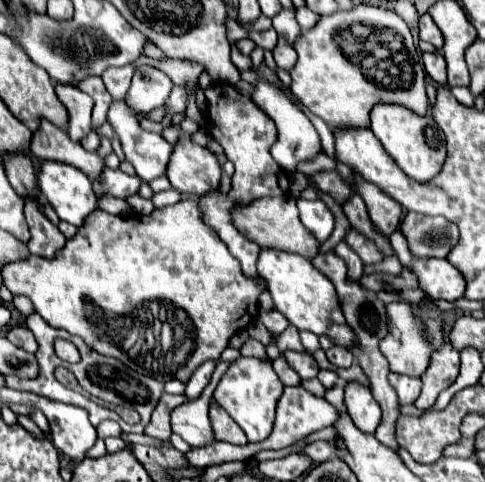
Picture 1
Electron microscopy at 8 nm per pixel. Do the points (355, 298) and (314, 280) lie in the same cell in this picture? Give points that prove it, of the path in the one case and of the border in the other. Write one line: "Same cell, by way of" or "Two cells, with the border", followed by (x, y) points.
Two cells, with the border (311, 260), (314, 267), (320, 273), (326, 275), (336, 288), (346, 323), (352, 328), (355, 335), (355, 345), (351, 348)

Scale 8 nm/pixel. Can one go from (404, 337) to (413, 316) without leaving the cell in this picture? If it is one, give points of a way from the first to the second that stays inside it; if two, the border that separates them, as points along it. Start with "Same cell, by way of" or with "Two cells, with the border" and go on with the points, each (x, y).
Same cell, by way of (407, 327)

